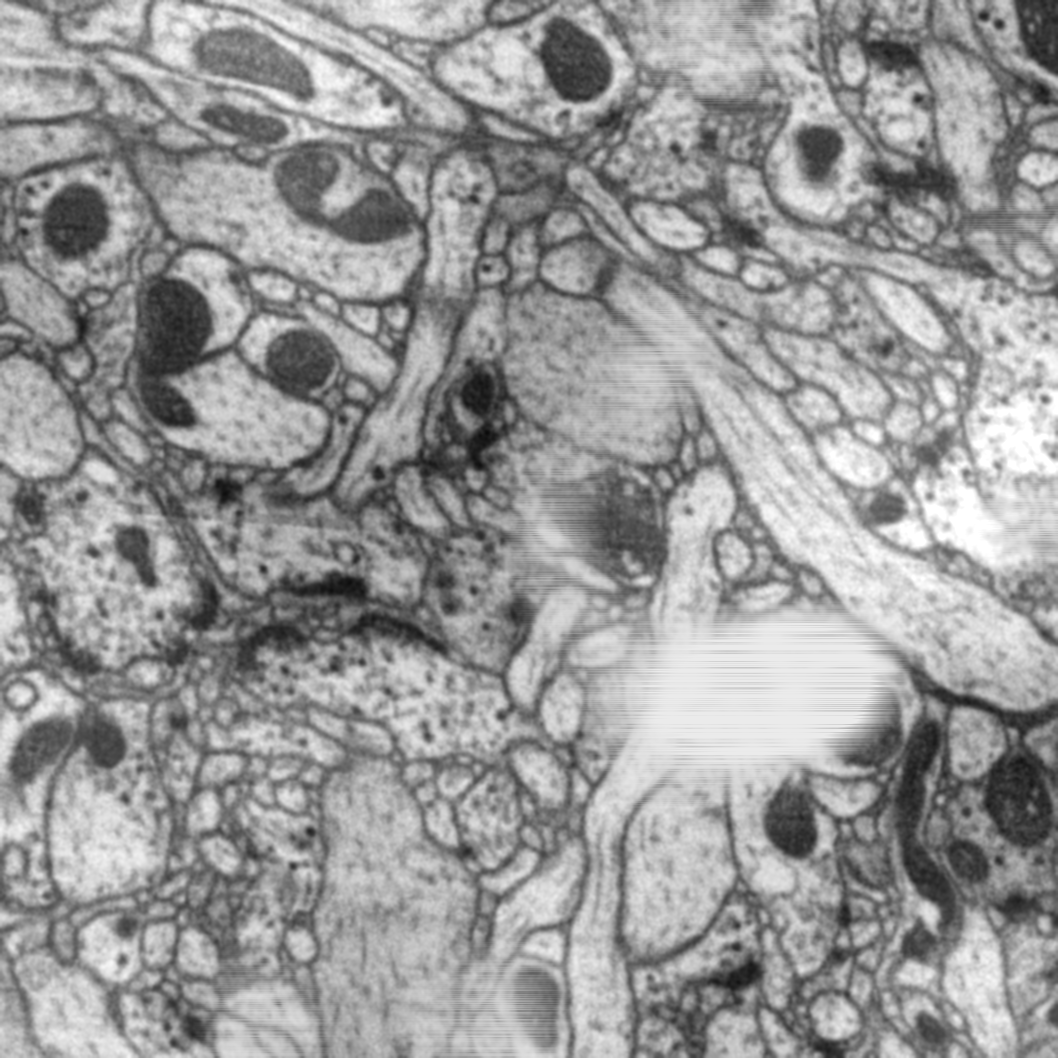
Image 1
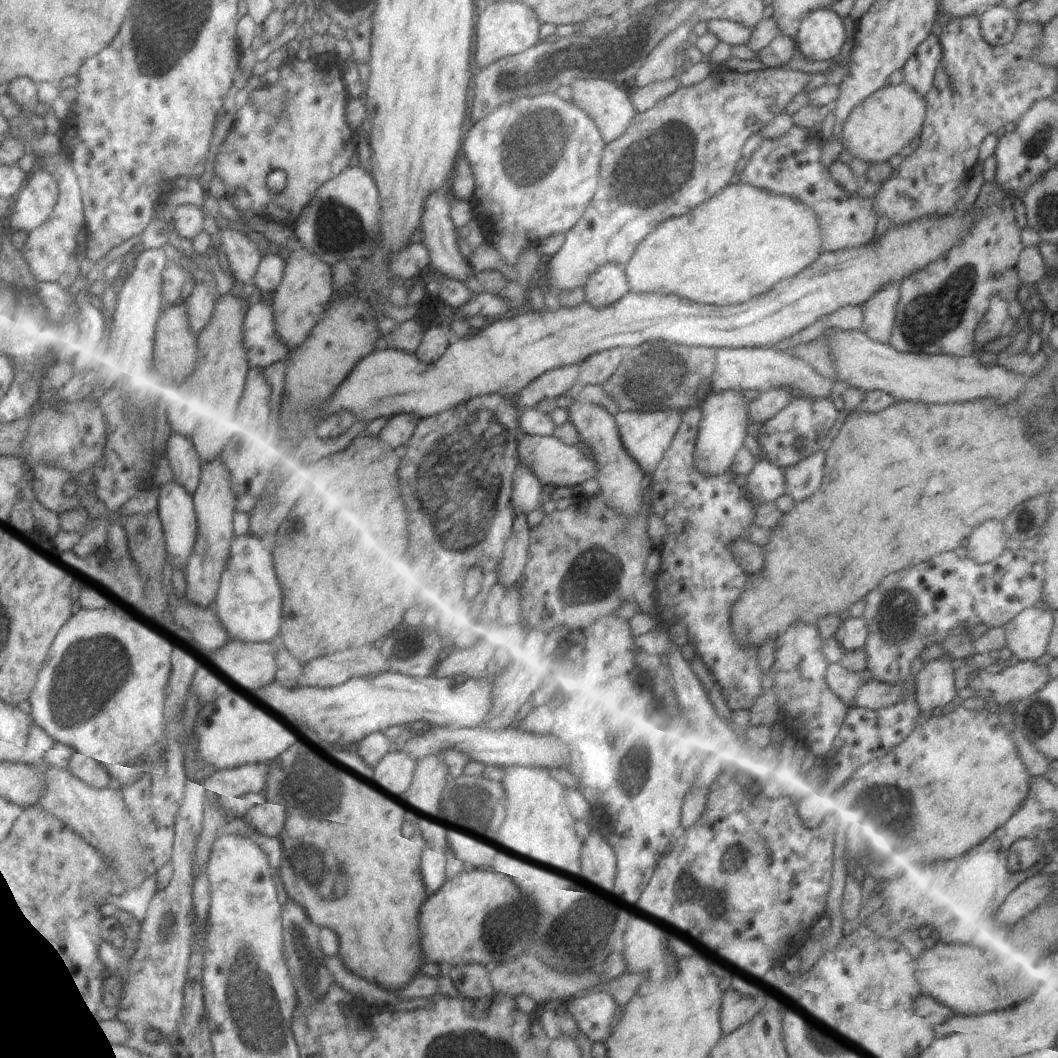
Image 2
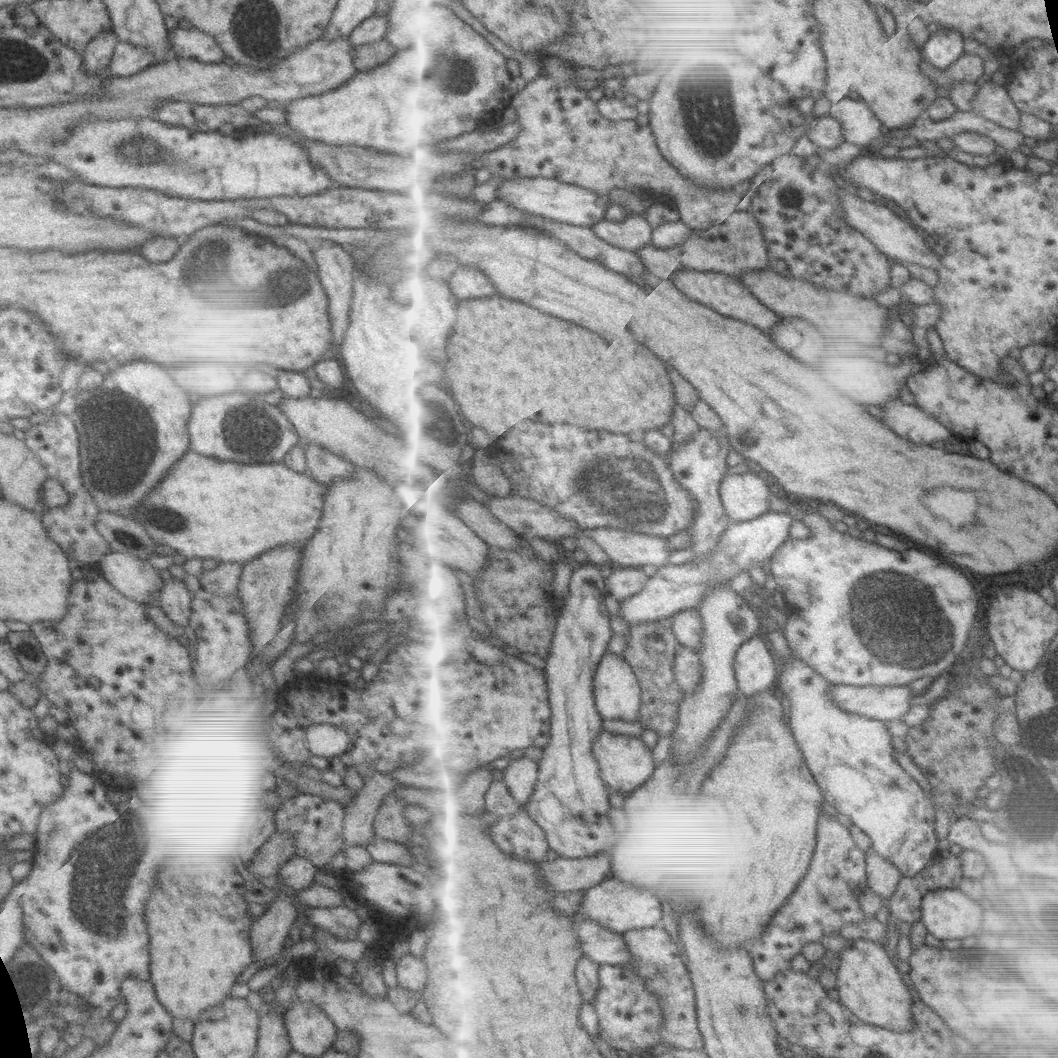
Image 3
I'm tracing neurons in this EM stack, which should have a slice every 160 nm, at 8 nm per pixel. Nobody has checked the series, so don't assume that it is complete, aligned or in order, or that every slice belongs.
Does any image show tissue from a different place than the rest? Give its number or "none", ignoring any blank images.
none

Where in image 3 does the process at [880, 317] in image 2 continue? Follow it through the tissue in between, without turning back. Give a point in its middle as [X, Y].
[619, 907]

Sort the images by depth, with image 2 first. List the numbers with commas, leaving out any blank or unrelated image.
2, 1, 3

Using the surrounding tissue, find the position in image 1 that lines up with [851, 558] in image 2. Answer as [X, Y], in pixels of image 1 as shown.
[352, 821]

